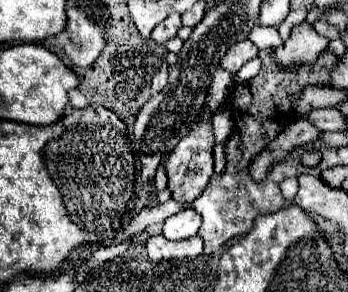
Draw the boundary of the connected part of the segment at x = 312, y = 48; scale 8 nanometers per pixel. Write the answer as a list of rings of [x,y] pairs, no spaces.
[[[297,24],[293,26],[293,32],[289,40],[275,50],[271,50],[271,62],[273,64],[313,64],[317,56],[327,48],[329,40],[319,36],[309,24]]]

